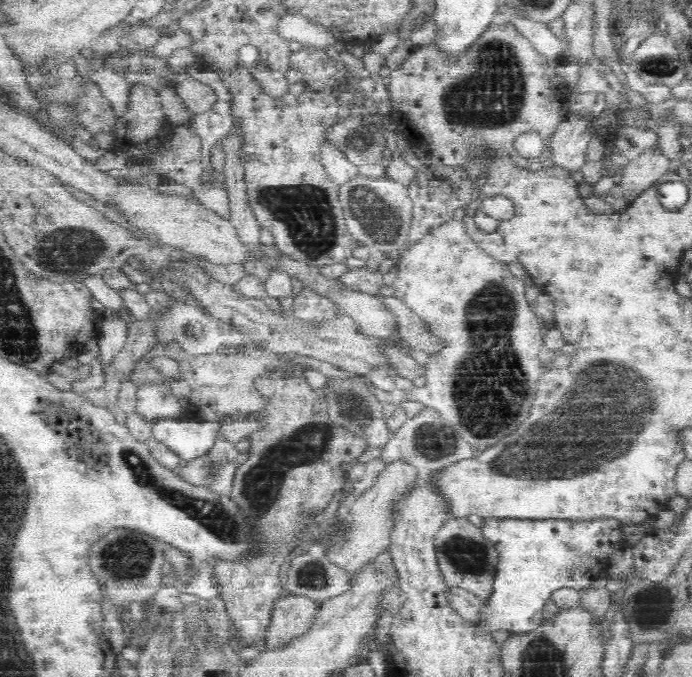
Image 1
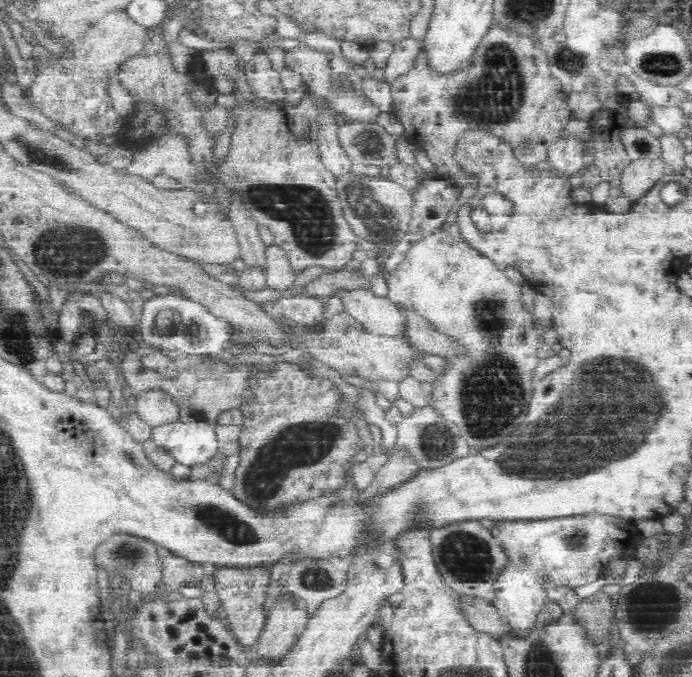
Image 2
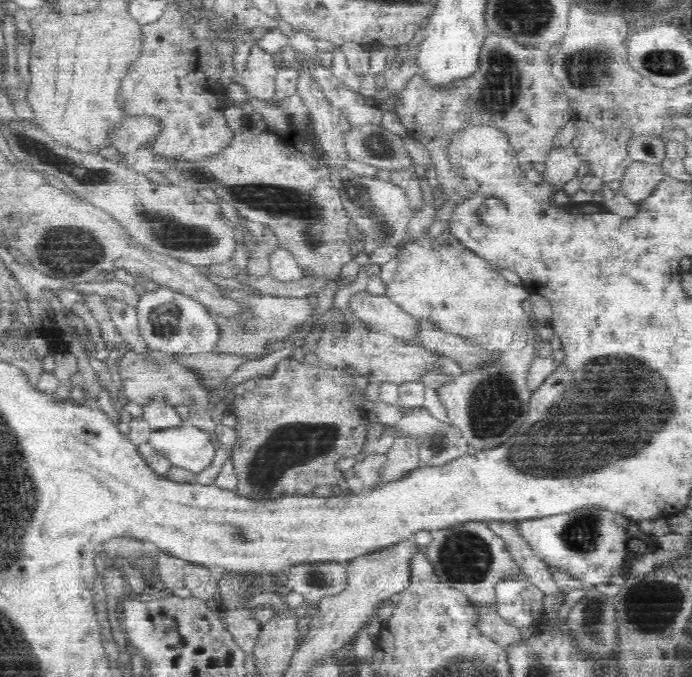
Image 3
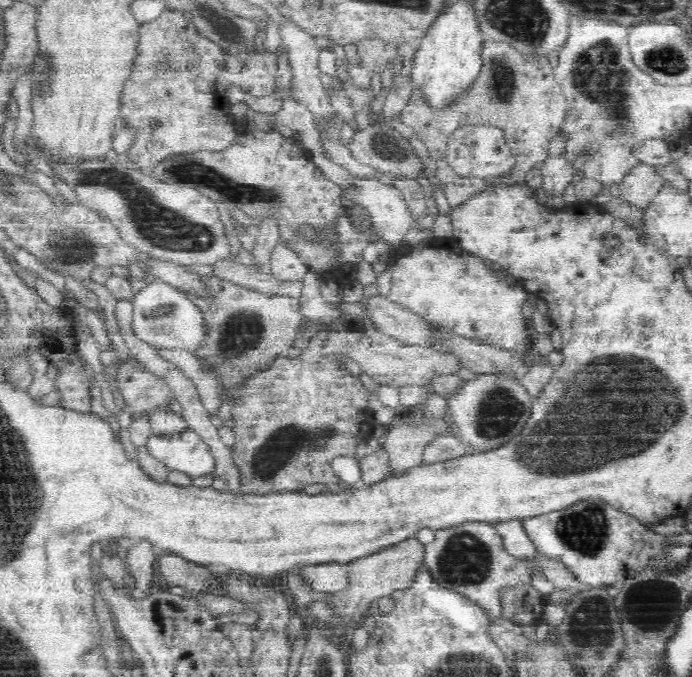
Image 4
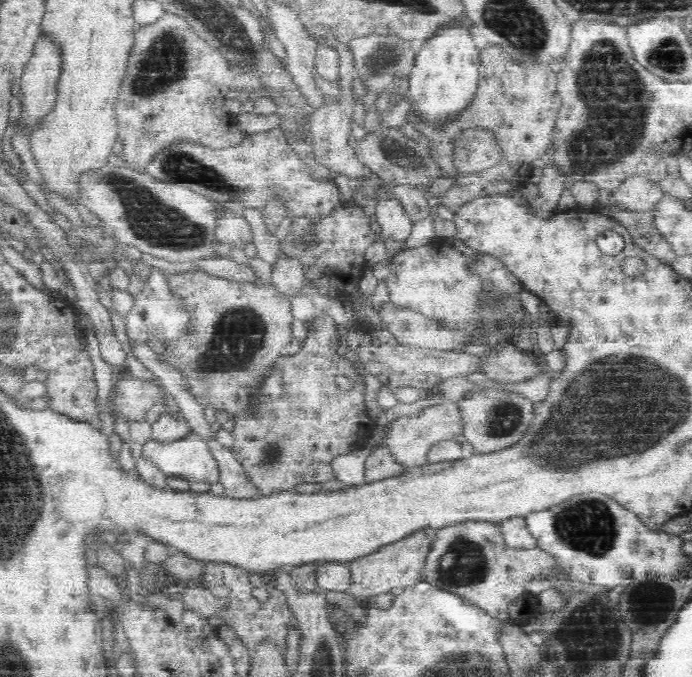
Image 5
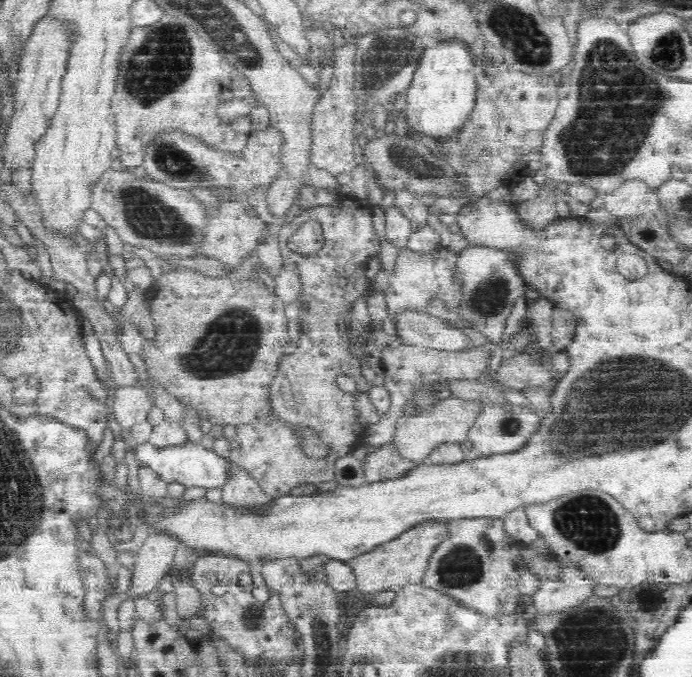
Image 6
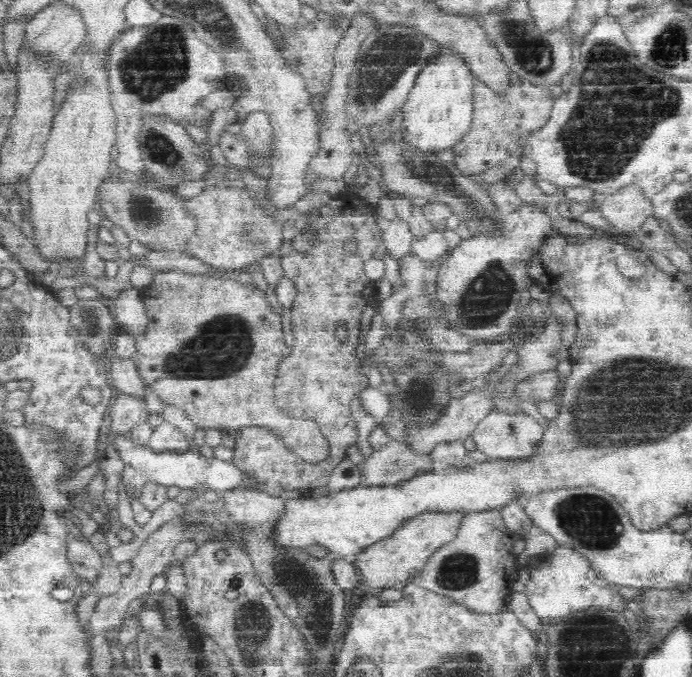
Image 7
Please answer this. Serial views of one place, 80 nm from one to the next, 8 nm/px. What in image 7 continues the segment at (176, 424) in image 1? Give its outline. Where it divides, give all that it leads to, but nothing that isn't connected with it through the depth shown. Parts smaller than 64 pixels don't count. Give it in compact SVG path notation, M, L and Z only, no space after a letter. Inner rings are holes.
M116 436L112 448L118 453L120 461L124 463L119 482L122 483L122 490L130 502L141 500L143 488L149 484L178 486L178 488L192 488L205 484L209 490L216 492L233 491L234 489L252 489L252 491L264 491L263 480L244 472L233 462L221 461L220 459L204 461L202 457L188 451L186 454L162 453L156 454L148 446L135 445L130 436Z

